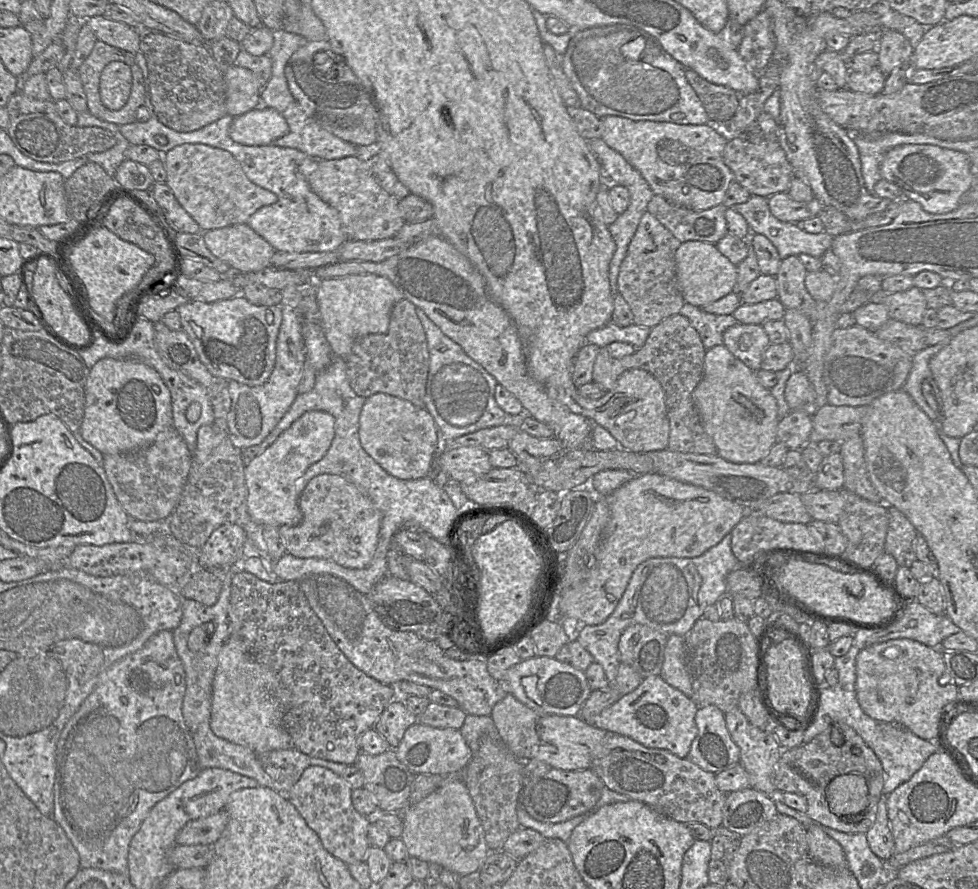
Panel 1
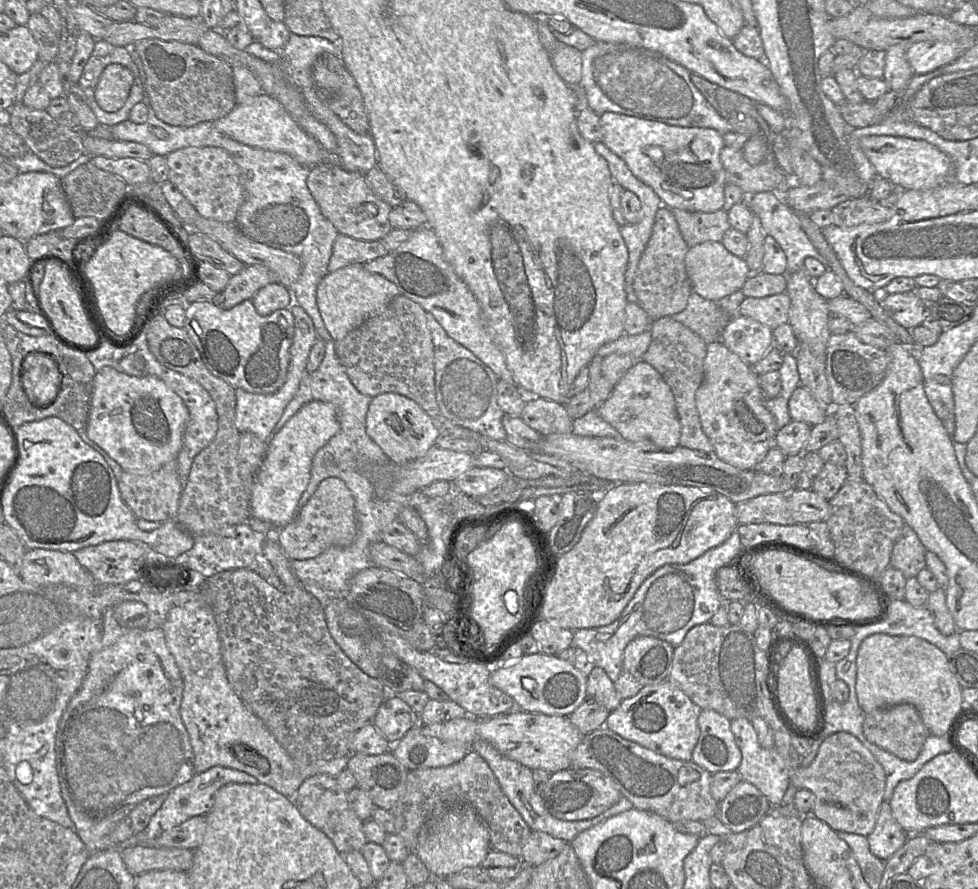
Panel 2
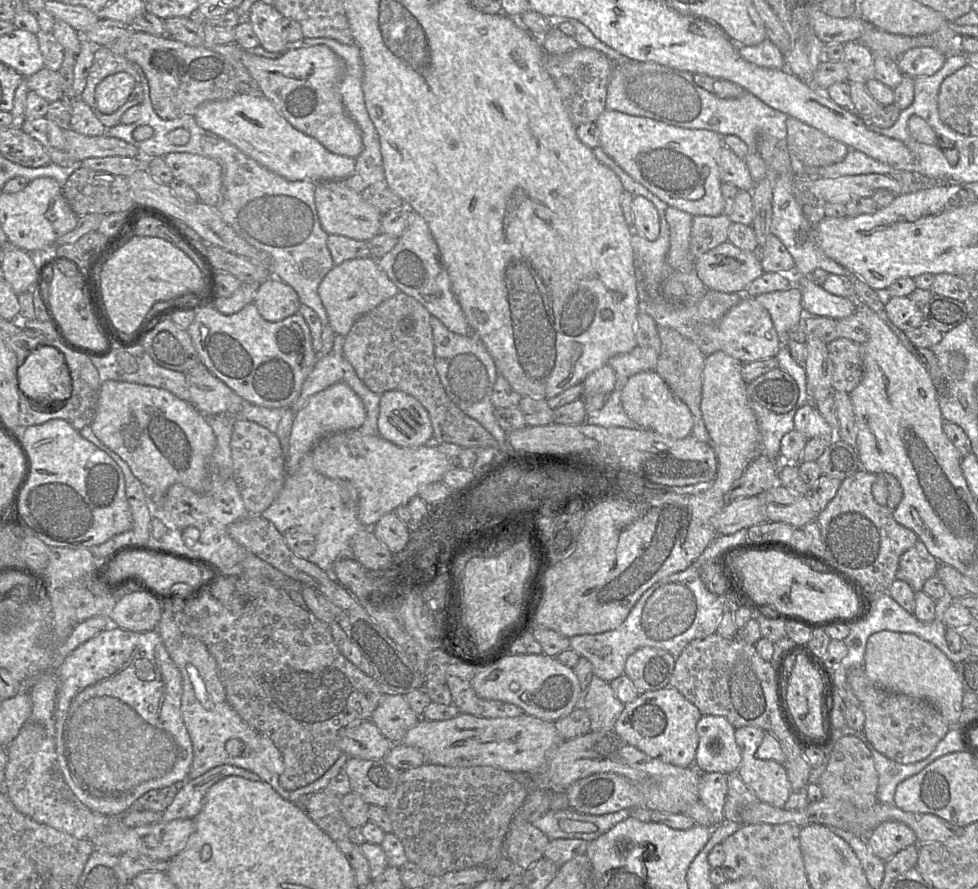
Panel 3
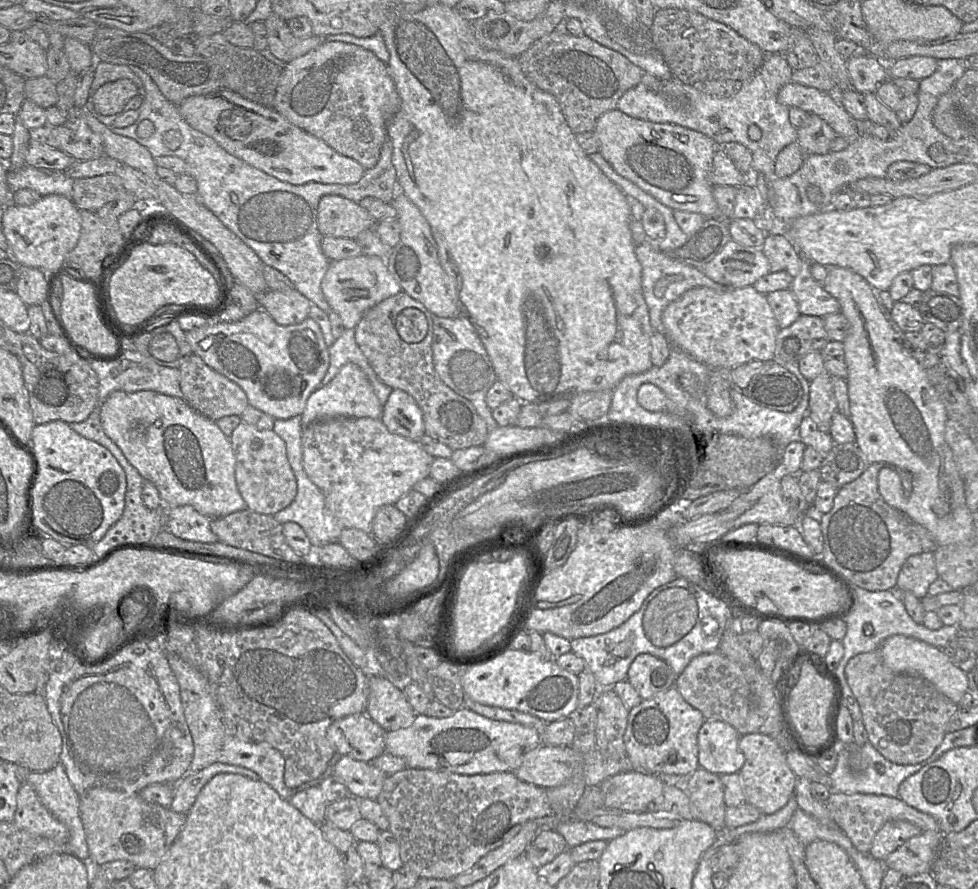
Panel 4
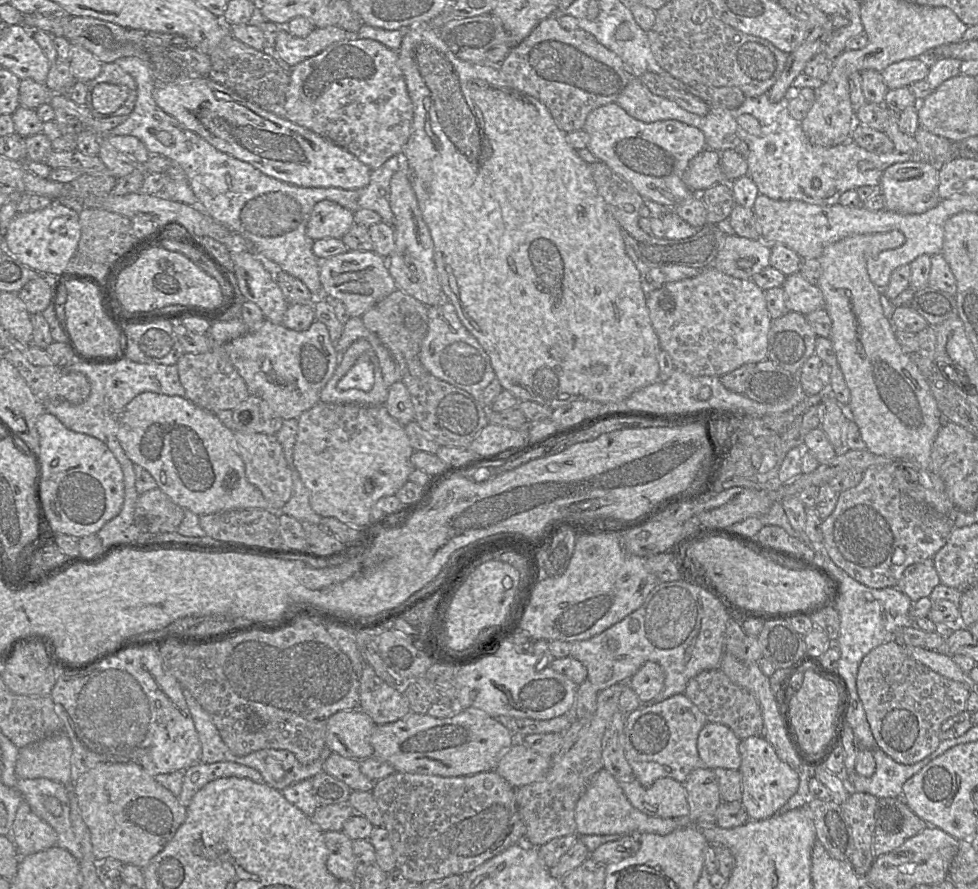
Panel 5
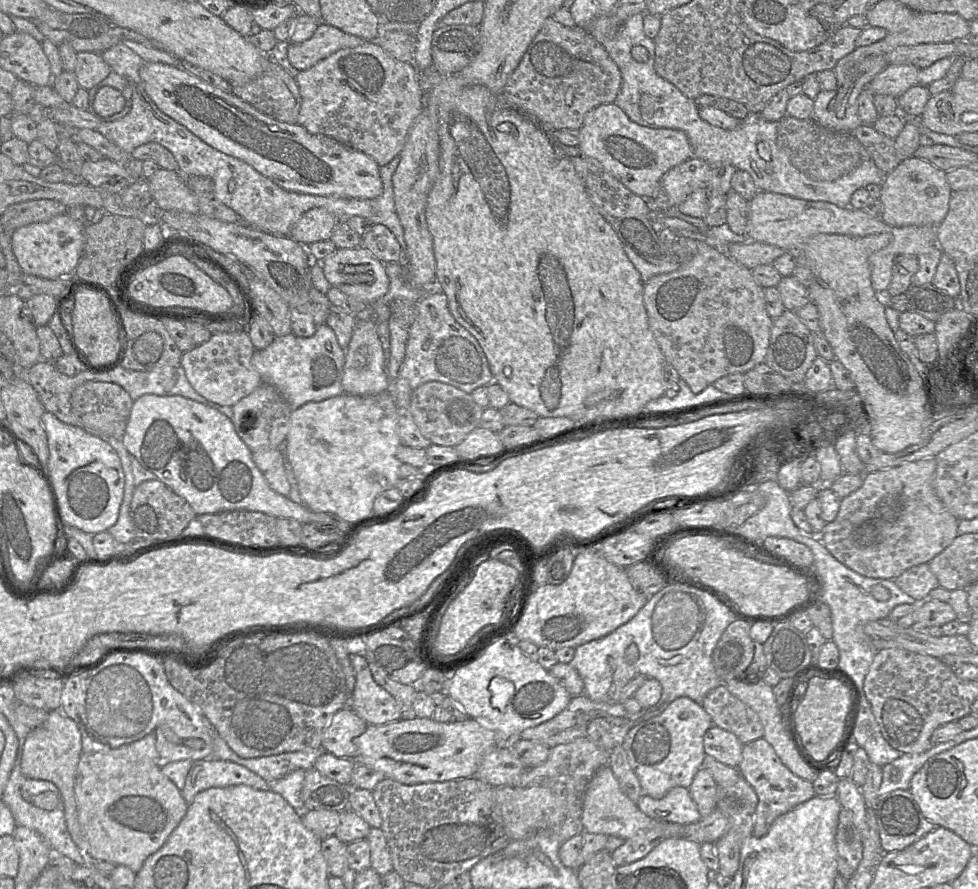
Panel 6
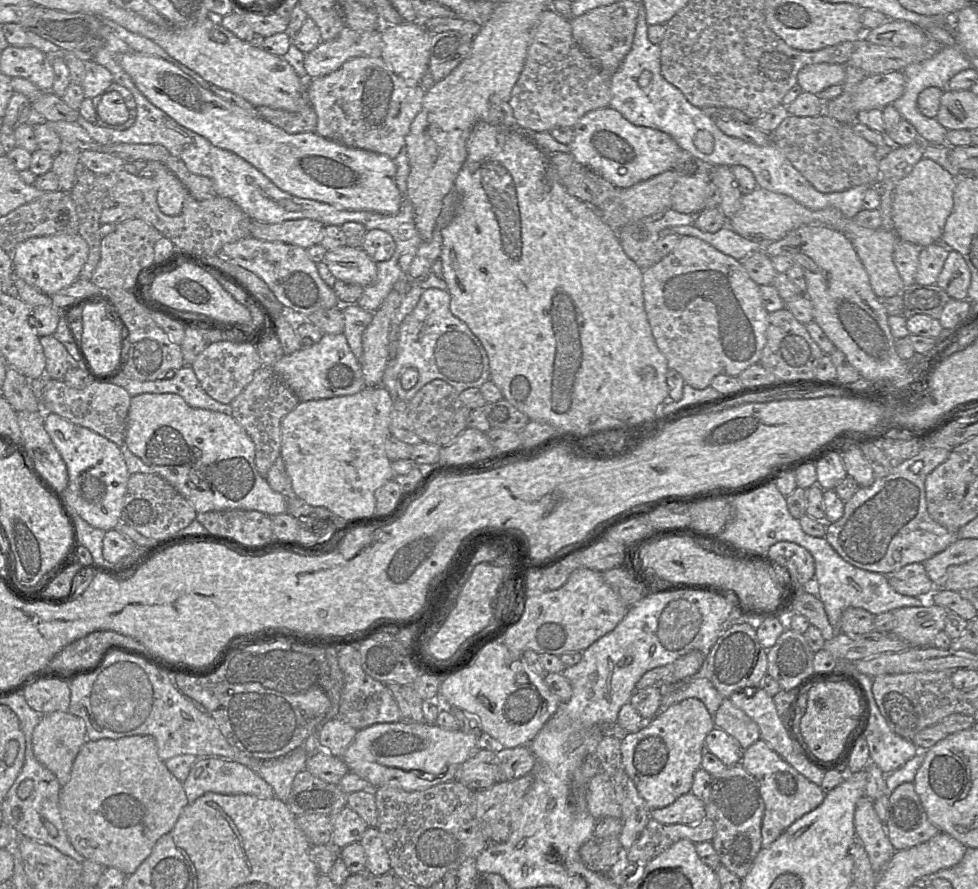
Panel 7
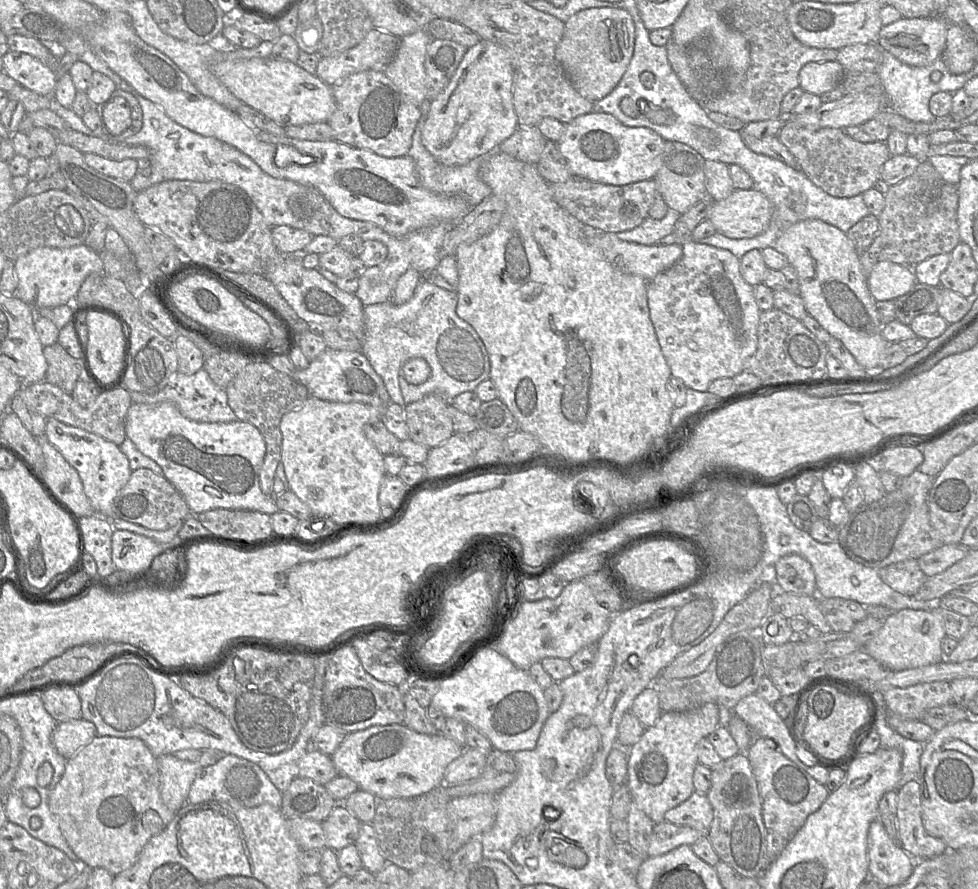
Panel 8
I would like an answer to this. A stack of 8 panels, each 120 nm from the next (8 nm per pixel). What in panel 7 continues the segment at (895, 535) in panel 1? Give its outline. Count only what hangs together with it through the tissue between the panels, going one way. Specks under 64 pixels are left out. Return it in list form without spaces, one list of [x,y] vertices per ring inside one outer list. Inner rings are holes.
[[[921,562],[905,565],[901,569],[884,574],[893,589],[907,596],[926,596],[935,591],[935,585]]]

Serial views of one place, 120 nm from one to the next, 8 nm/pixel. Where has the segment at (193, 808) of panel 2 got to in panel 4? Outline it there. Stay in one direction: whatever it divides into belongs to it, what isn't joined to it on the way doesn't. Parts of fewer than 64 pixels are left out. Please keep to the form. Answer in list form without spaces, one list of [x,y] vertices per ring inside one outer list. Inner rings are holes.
[[[213,763],[197,773],[187,773],[178,783],[169,809],[175,813],[187,814],[193,806],[199,792],[218,774],[237,774],[253,781],[261,781],[258,774],[241,766]]]

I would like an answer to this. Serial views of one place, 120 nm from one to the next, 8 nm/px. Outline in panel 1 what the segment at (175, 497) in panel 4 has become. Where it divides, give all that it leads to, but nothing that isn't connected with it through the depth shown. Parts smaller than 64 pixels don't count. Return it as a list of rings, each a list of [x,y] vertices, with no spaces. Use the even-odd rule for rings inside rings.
[[[100,359],[89,370],[85,384],[84,417],[79,432],[83,439],[104,455],[135,452],[152,443],[157,435],[173,426],[171,394],[159,373],[132,359]]]

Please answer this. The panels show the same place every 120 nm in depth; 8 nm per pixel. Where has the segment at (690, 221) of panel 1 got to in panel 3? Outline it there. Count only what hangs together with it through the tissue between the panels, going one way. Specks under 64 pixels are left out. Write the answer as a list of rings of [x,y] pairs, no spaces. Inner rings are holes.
[[[724,213],[719,216],[693,216],[689,247],[693,259],[726,242],[730,225],[728,215]]]

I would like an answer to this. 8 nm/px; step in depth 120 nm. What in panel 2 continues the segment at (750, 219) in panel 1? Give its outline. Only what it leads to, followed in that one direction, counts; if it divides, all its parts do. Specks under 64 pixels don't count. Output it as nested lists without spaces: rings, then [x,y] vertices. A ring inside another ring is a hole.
[[[759,192],[746,196],[744,200],[753,215],[760,218],[764,232],[773,237],[783,249],[787,258],[785,275],[804,268],[804,260],[807,257],[815,258],[826,267],[826,270],[831,270],[827,260],[819,254],[803,230],[799,221],[799,214],[793,211],[784,201],[779,204],[779,197],[780,195],[776,195],[774,192]]]

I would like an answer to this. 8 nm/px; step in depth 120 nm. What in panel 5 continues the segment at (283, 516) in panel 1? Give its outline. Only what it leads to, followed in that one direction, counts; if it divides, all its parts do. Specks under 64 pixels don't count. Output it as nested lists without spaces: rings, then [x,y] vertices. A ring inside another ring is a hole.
[[[365,339],[357,340],[339,355],[339,362],[332,377],[321,390],[320,402],[384,405],[388,388],[384,384],[379,361],[371,344]]]

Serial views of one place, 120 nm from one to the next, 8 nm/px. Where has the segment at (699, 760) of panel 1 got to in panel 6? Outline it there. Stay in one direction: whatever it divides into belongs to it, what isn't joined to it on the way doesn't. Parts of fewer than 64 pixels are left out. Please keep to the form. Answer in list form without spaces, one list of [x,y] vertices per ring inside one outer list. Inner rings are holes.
[[[711,726],[703,739],[704,752],[717,761],[738,768],[742,761],[743,744],[733,733],[718,726]]]

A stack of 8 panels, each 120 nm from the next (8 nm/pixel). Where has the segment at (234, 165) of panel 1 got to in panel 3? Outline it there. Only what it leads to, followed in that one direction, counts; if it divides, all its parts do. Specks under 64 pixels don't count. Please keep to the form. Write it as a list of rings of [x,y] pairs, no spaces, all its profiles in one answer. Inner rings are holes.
[[[169,153],[164,156],[175,179],[191,186],[199,201],[219,207],[223,201],[223,172],[214,159],[192,153]]]

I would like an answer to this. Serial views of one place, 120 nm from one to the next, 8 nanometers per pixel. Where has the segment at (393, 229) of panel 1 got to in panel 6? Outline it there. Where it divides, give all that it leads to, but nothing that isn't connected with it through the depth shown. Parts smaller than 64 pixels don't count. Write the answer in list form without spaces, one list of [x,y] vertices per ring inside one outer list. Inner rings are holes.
[[[313,208],[303,214],[290,230],[288,237],[303,246],[326,241],[331,238],[338,221],[345,220],[338,220],[325,208]]]

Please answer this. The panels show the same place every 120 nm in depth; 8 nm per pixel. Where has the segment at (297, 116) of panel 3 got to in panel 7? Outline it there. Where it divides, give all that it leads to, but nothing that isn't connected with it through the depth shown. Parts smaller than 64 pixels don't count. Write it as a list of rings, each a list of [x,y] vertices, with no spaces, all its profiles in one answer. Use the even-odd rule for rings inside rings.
[[[356,57],[328,75],[312,78],[307,94],[317,114],[316,134],[394,160],[405,146],[405,137],[422,108],[425,92],[419,84],[407,83],[393,73],[381,57]]]

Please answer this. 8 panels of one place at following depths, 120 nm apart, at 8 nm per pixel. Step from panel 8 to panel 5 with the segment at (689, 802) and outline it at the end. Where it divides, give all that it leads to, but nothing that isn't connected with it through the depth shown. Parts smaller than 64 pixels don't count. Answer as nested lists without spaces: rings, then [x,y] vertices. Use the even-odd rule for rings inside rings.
[[[636,778],[619,784],[630,803],[649,816],[660,818],[689,816],[684,784],[672,778],[659,778],[650,787],[644,787]]]

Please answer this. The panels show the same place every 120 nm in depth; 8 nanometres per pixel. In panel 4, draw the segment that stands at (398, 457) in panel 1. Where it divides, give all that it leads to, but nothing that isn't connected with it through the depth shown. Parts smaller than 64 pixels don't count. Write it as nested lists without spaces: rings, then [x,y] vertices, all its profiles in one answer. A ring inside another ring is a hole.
[[[392,389],[380,420],[392,434],[417,441],[425,434],[423,414],[416,401],[400,389]]]

